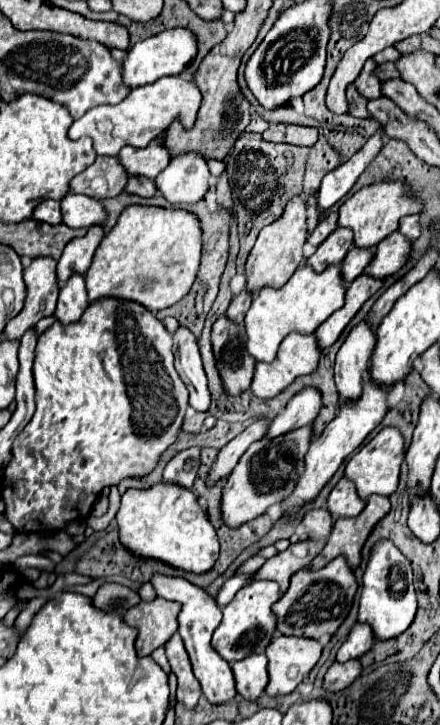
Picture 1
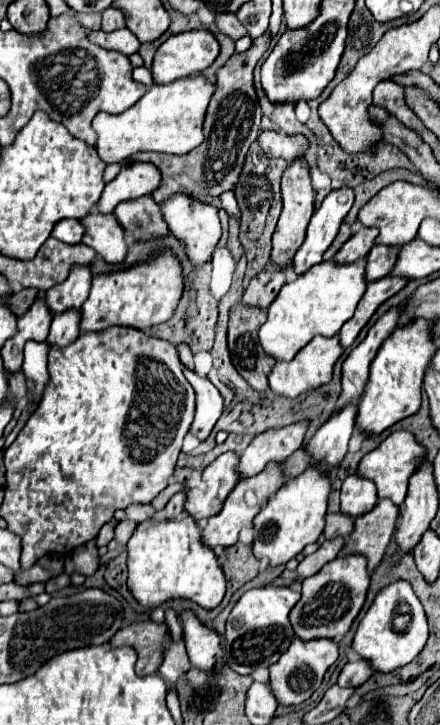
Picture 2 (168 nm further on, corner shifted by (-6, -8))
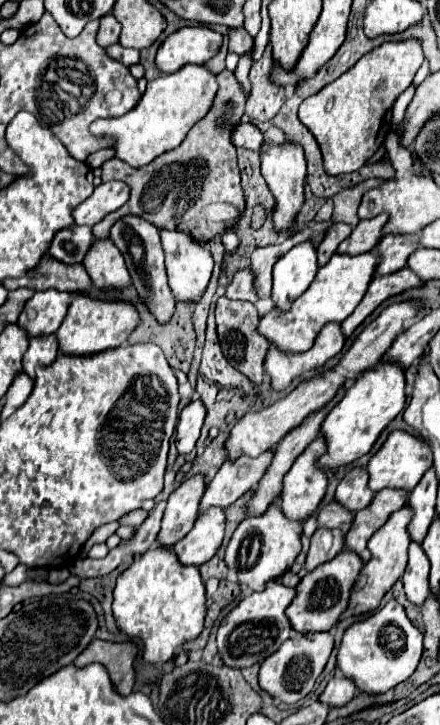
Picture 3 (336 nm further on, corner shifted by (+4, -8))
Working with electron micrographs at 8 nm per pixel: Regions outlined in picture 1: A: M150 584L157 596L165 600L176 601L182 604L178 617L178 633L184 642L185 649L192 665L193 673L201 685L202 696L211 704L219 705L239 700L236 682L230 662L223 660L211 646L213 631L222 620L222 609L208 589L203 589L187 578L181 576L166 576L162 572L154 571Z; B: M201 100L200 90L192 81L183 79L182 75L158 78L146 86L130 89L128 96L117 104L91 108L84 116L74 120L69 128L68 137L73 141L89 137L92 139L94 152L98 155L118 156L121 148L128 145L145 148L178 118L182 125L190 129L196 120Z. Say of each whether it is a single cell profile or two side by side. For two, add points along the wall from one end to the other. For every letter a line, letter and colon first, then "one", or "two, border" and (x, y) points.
A: one
B: one

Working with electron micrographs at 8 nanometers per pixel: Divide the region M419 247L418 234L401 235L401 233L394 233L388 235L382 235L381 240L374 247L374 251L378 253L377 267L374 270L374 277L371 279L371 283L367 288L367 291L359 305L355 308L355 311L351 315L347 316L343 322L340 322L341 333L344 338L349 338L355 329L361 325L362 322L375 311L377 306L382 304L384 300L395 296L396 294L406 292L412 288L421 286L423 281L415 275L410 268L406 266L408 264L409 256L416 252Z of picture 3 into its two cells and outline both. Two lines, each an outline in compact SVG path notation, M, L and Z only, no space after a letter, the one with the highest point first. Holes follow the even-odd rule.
M394 233L382 235L374 247L378 253L374 275L386 276L398 272L408 264L409 256L419 247L418 234L401 235Z
M404 266L398 272L393 272L392 275L376 276L371 279L371 283L359 305L351 315L347 316L343 322L340 322L341 333L344 338L349 338L355 329L375 311L377 306L382 304L384 300L395 296L396 294L406 292L412 288L421 286L423 281L415 275L408 266Z

